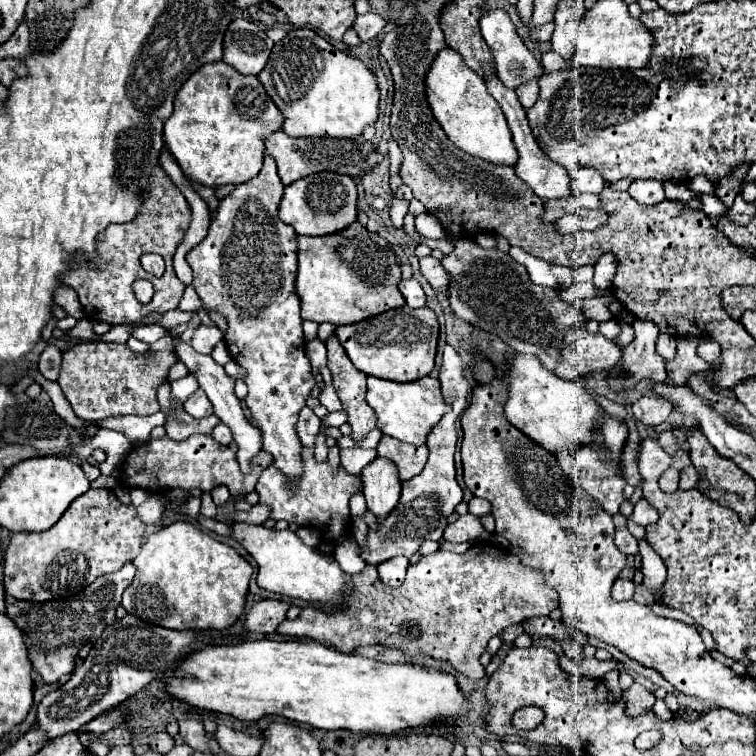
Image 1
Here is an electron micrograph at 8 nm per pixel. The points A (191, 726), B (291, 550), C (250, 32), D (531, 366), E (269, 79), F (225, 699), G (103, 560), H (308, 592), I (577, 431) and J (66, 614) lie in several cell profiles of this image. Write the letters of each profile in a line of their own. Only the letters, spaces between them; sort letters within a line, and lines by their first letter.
A
B H
C
D I
E
F
G
J

